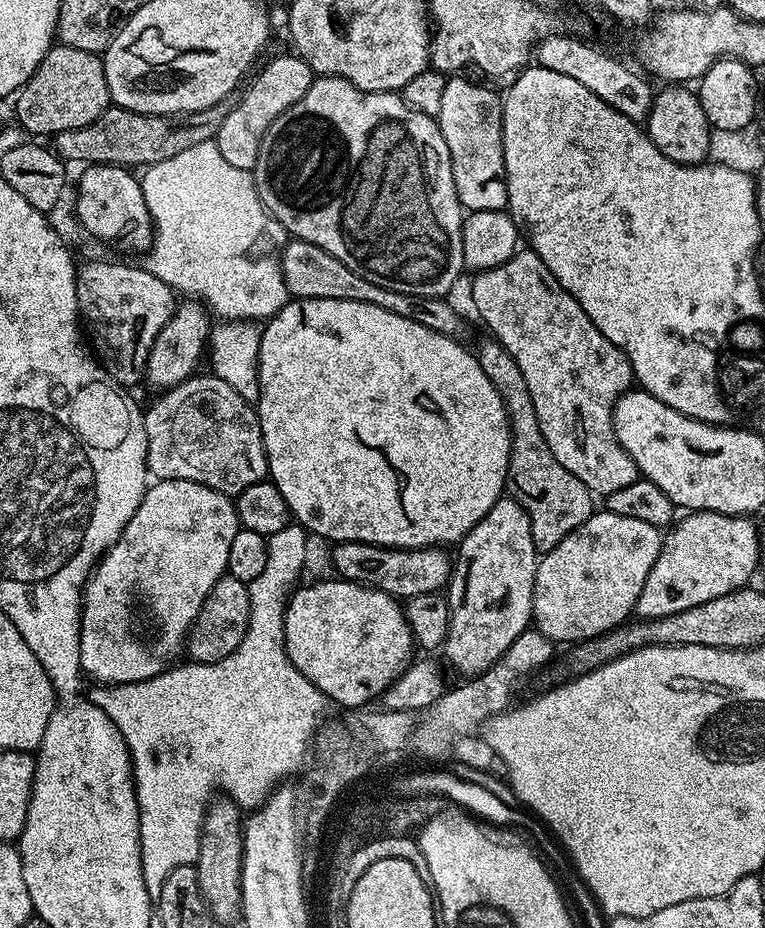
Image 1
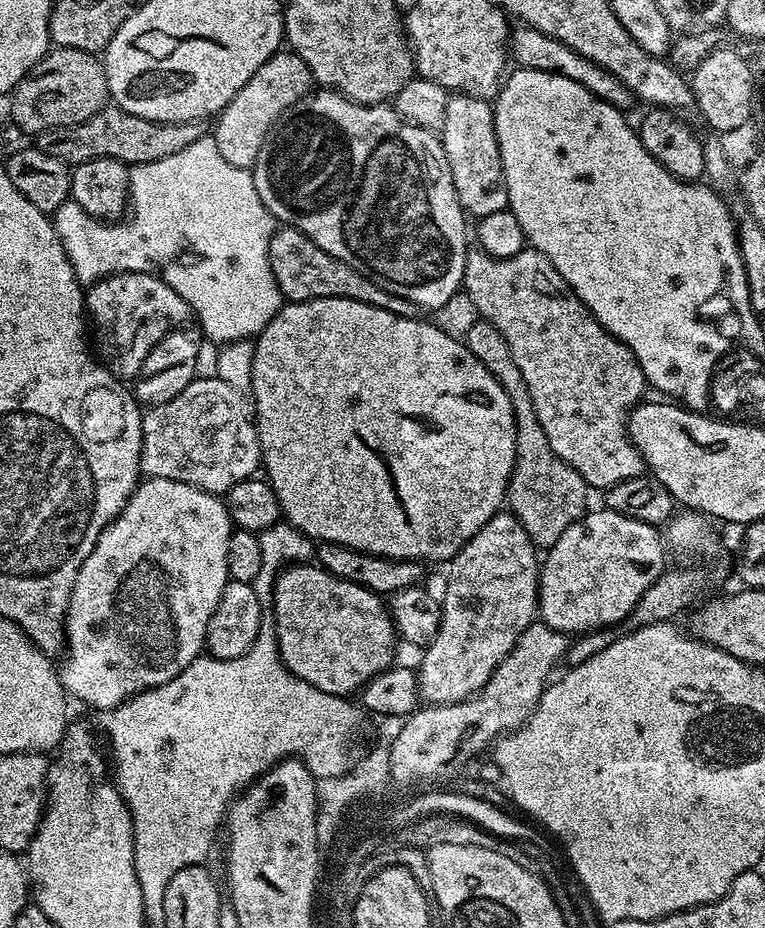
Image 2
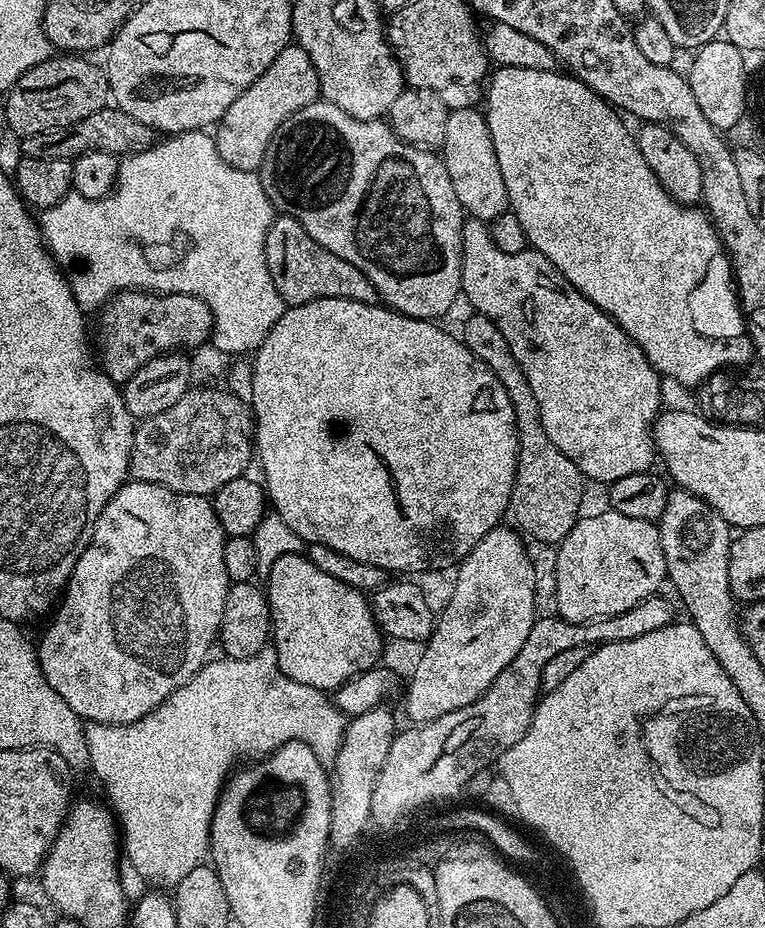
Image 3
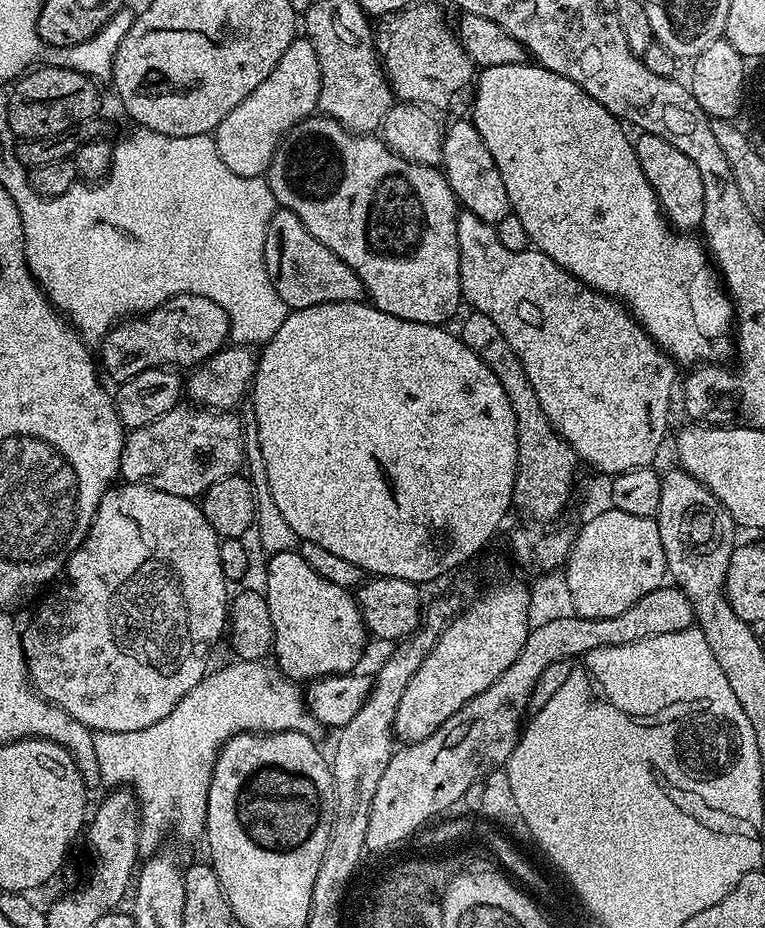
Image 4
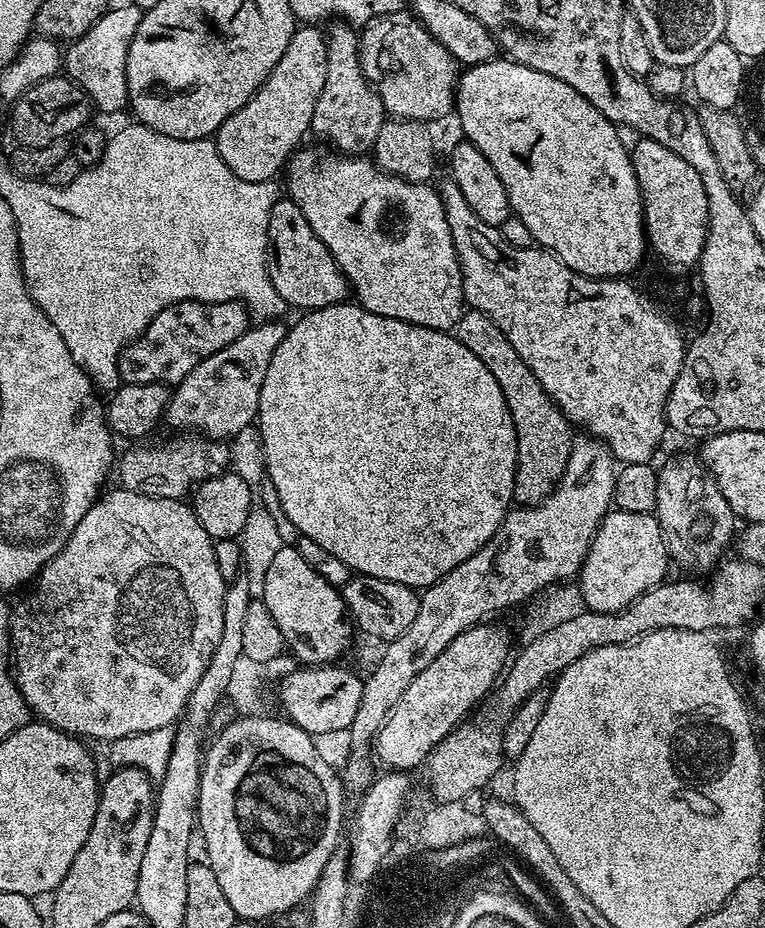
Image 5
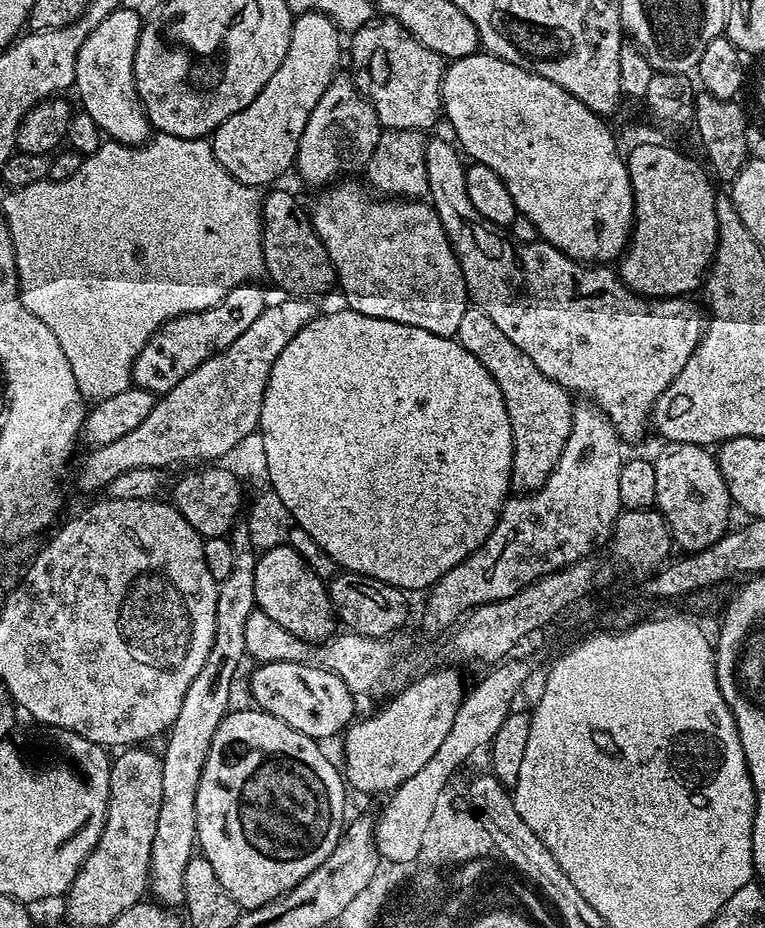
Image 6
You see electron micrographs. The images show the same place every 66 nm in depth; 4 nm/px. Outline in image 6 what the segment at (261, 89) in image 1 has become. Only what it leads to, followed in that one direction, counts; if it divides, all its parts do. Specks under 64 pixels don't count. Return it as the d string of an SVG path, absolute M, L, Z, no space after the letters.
M306 12L297 15L290 30L290 46L282 66L274 70L270 82L238 114L230 114L226 122L217 126L210 137L214 158L238 180L238 182L272 186L287 168L296 163L298 146L318 98L326 94L326 86L338 75L340 64L340 38L342 32L335 21L325 13Z

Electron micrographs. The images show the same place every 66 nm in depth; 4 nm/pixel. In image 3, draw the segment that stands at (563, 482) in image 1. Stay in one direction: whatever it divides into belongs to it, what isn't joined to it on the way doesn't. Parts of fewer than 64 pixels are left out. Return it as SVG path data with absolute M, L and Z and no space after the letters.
M479 314L472 317L464 324L462 339L465 346L473 352L496 375L498 382L506 390L510 402L514 406L514 418L516 419L516 477L512 487L512 503L510 516L513 516L515 527L525 537L533 536L544 544L559 545L560 541L570 534L570 530L576 524L581 515L580 503L584 500L584 484L586 478L546 438L546 430L542 430L542 422L538 414L538 402L534 399L534 390L530 390L530 382L526 382L526 374L522 374L522 366L510 354L510 346L506 338L502 338L502 330L490 322L490 318Z

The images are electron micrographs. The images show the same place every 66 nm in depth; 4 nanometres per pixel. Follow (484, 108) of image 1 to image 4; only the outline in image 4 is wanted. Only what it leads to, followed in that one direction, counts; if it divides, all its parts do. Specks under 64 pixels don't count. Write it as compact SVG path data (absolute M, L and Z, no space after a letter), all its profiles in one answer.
M471 119L456 120L449 128L447 125L440 158L442 171L448 177L450 190L455 194L463 211L474 214L482 218L482 222L493 226L510 215L512 211L510 198L506 194L506 186L502 186L498 166L494 166L494 158L490 150L486 150L482 142L482 134L478 134Z

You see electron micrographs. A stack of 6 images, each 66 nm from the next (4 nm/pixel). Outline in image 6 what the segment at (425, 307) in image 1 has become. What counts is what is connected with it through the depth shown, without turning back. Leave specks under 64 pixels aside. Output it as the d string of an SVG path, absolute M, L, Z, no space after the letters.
M276 186L271 189L272 192L263 197L261 206L261 236L262 236L262 254L264 255L264 271L267 279L272 279L282 293L289 297L309 297L319 298L323 292L328 292L331 288L337 287L336 271L330 262L330 254L326 254L326 246L318 238L318 234L312 225L312 218L307 207L304 208L296 201L296 196L286 189Z

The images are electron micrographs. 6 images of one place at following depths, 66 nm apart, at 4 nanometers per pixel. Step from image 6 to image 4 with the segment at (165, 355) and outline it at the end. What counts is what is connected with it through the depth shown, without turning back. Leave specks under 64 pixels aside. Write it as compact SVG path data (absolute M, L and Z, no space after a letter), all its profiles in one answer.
M194 294L171 296L149 312L125 318L115 324L104 335L98 345L98 360L115 382L134 378L142 370L175 366L186 370L201 365L229 343L230 322L226 310L210 298Z

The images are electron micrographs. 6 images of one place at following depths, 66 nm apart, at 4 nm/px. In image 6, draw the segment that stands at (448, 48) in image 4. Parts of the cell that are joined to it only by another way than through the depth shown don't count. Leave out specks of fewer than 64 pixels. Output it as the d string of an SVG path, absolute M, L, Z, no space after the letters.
M373 18L367 24L363 24L356 32L351 33L352 40L352 72L356 91L371 102L380 119L381 129L397 128L398 130L410 130L419 128L429 130L442 116L440 103L440 84L444 81L446 61L434 50L422 46L418 38L414 38L396 20L387 18Z

